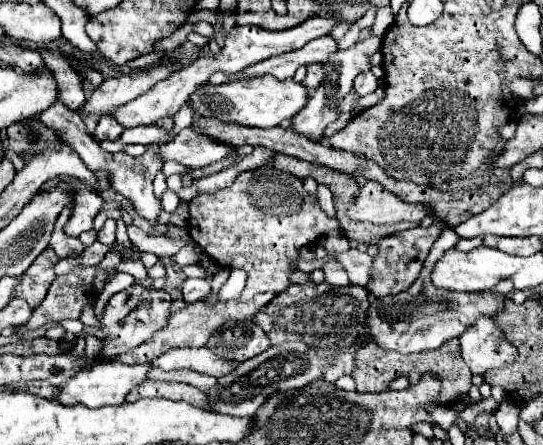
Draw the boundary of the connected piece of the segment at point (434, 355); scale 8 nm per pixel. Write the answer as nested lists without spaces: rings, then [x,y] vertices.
[[[457,338],[451,340],[451,342],[445,342],[437,350],[425,350],[425,352],[415,352],[415,354],[399,354],[399,352],[393,352],[393,350],[383,350],[375,342],[369,342],[367,346],[357,350],[355,370],[351,372],[359,394],[385,392],[385,390],[389,390],[391,380],[395,380],[399,376],[409,378],[409,384],[415,386],[421,380],[423,374],[435,374],[441,380],[441,390],[439,390],[437,402],[443,404],[443,406],[451,406],[461,396],[465,396],[469,392],[469,388],[471,388],[471,376],[473,376],[469,366],[461,358],[461,348],[459,348]]]

